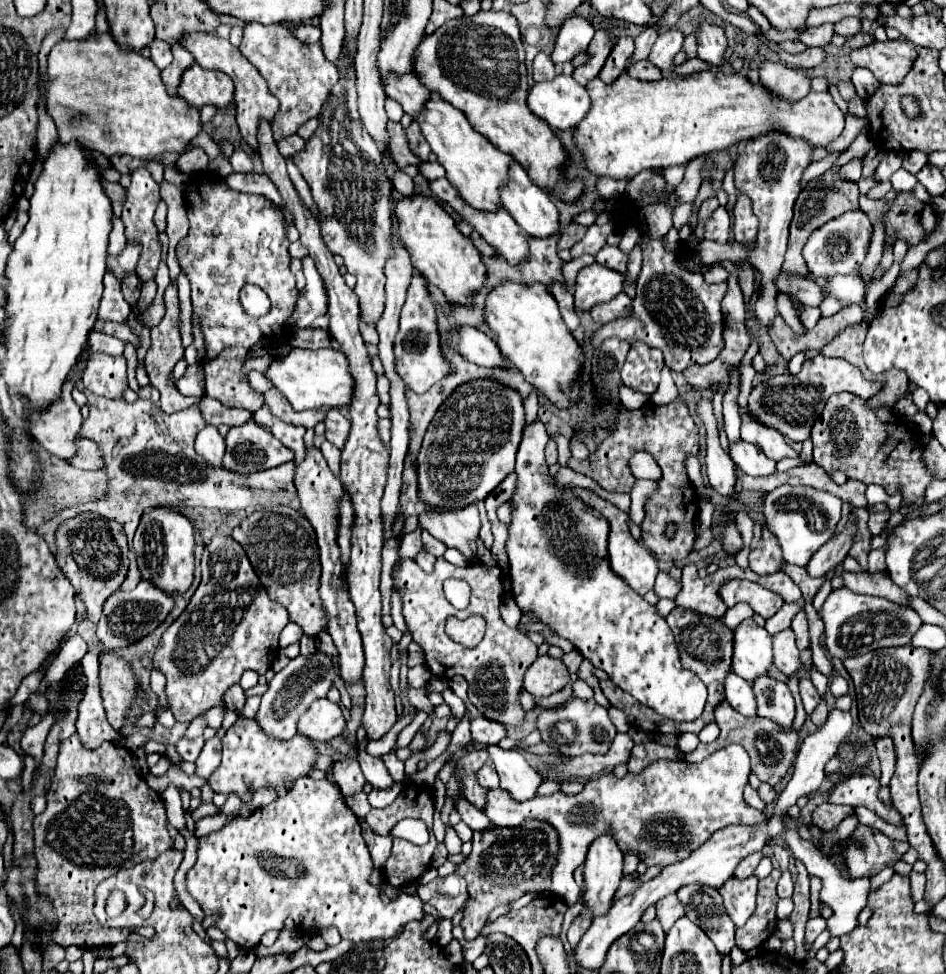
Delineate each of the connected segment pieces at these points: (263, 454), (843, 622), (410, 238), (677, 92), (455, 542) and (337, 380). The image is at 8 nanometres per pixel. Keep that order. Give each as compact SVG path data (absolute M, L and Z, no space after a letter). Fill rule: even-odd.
M253 420L245 422L243 426L231 428L225 440L227 452L223 466L227 466L229 470L239 470L241 474L275 468L295 458L289 448L285 448L271 432L267 432Z
M849 588L833 590L823 604L825 622L825 648L831 658L847 658L867 654L877 648L887 646L909 646L911 638L923 626L919 614L909 606L899 606L887 598L877 596L863 596L855 594Z
M425 196L403 198L395 208L399 220L399 236L403 238L407 250L411 250L413 266L433 284L437 286L451 304L471 306L473 296L483 288L487 268L479 250L473 246L471 238L465 238L453 218L433 200Z
M697 72L689 76L661 78L659 82L639 82L629 74L621 74L611 86L605 86L599 78L587 84L591 94L591 110L587 118L575 128L573 136L583 150L587 168L597 176L609 178L633 178L641 170L657 170L667 166L687 166L697 156L707 156L719 150L727 150L737 142L755 140L769 132L783 132L791 138L803 138L811 146L827 146L833 142L845 126L845 118L829 92L811 92L797 102L783 100L769 92L759 82L753 84L743 72Z
M467 506L467 510L455 510L447 514L423 512L419 516L419 524L433 538L441 540L447 548L455 548L467 558L477 552L477 538L481 526L477 506Z
M295 348L283 360L273 360L267 370L267 376L273 380L275 388L291 402L295 410L309 408L341 408L349 406L353 398L353 378L349 374L349 362L343 352L337 350L301 350Z

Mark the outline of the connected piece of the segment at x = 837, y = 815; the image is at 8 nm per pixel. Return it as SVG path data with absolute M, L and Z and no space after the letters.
M823 802L813 812L813 824L819 826L821 830L837 828L839 822L843 818L847 818L847 816L853 816L853 808L851 806L831 806L829 802Z

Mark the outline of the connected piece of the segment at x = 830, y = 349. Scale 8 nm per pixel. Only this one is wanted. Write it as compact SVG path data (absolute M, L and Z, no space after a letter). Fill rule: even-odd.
M859 322L853 326L847 326L841 334L837 334L829 344L825 344L821 350L829 358L843 358L849 364L857 366L865 378L875 378L863 364L863 338L869 330L867 322Z

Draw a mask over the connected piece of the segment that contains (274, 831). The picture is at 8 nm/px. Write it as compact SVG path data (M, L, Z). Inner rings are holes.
M299 778L285 798L257 808L249 818L237 816L223 830L211 832L199 842L199 858L187 874L189 894L201 904L205 916L221 912L217 928L231 938L239 948L257 948L267 930L283 928L285 918L291 918L303 932L319 932L321 928L337 928L343 940L367 942L393 938L407 922L423 920L425 910L419 896L399 890L397 898L385 904L379 898L377 886L369 884L373 862L367 844L361 836L361 826L355 814L345 806L341 790L329 780Z

